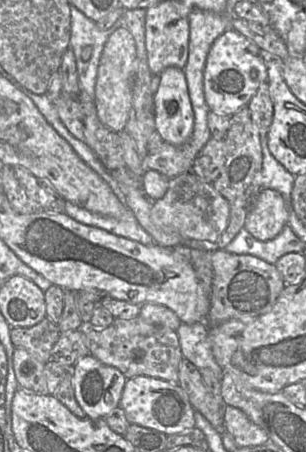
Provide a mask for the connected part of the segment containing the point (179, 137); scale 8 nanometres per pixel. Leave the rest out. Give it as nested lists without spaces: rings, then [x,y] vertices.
[[[168,67],[159,75],[159,85],[154,93],[156,132],[165,142],[180,146],[191,137],[194,113],[183,71]]]

